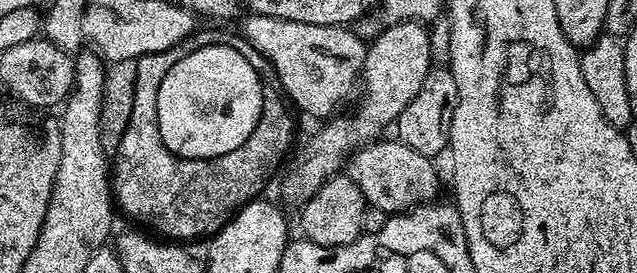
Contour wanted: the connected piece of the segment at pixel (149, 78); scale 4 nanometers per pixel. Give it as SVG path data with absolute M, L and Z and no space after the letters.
M204 26L195 34L187 36L182 42L170 46L170 50L162 50L154 54L139 56L136 61L138 74L134 77L134 111L130 113L130 126L126 126L126 134L122 134L122 142L118 142L118 150L110 164L110 188L114 193L115 203L128 216L141 220L153 228L153 233L172 242L188 242L199 236L211 238L227 226L229 220L250 201L257 199L248 188L248 196L244 196L244 180L248 180L248 172L240 168L240 176L236 176L236 164L228 160L228 154L215 156L213 160L187 160L175 156L162 142L162 134L158 130L158 86L162 86L162 78L174 67L174 62L182 62L186 54L194 50L202 50L202 46L211 44L232 44L234 38L228 32L215 32L215 27Z

